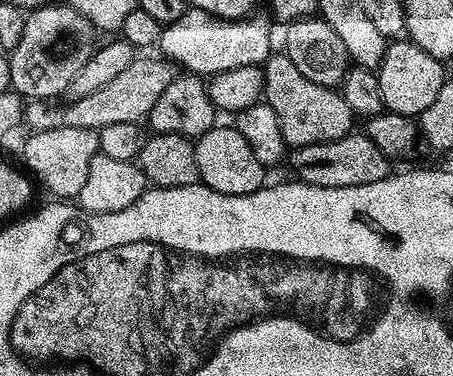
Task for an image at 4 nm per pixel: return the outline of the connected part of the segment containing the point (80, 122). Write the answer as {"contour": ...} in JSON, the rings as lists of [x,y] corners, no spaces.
{"contour":[[[151,55],[136,56],[133,63],[129,63],[129,67],[125,67],[125,71],[121,71],[121,75],[117,75],[117,79],[112,79],[110,83],[105,83],[105,87],[101,87],[98,91],[93,91],[93,95],[85,95],[81,99],[70,103],[63,103],[58,109],[55,103],[48,103],[43,99],[35,99],[30,102],[22,110],[22,120],[28,125],[28,130],[40,133],[41,131],[49,131],[53,127],[85,127],[86,129],[104,129],[109,127],[109,123],[139,123],[150,113],[153,103],[157,103],[157,99],[161,96],[161,91],[165,91],[165,87],[169,87],[169,83],[173,83],[177,76],[176,66],[162,56],[147,57]]]}

